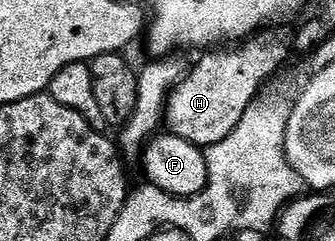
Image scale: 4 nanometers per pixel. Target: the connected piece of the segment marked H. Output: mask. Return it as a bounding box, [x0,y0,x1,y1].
[164,32,289,147]

